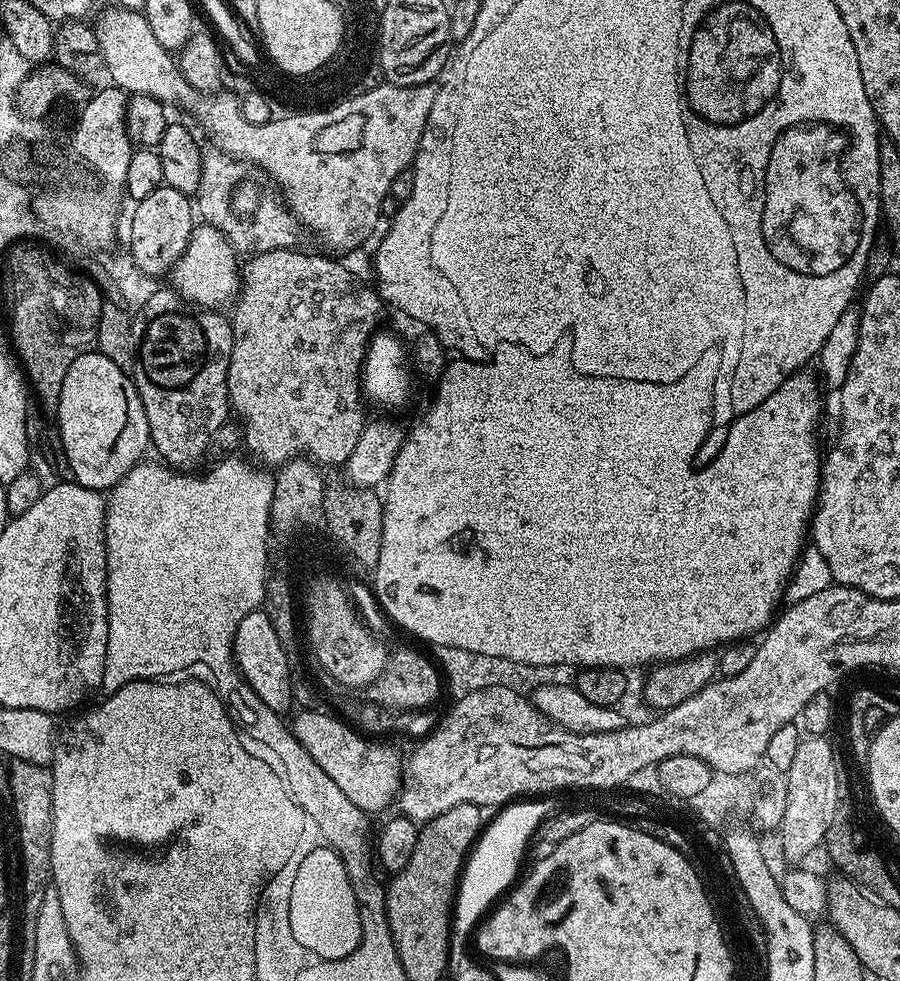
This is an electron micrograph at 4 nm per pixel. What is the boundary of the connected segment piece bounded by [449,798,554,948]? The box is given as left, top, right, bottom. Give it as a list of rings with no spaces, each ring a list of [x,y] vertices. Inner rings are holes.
[[[536,798],[505,805],[496,814],[498,816],[493,821],[491,819],[481,831],[481,836],[465,861],[453,903],[453,918],[449,931],[449,944],[453,948],[463,948],[469,943],[479,922],[495,905],[494,900],[513,882],[525,850],[527,853],[537,830],[553,813],[554,808],[548,800],[551,799]]]

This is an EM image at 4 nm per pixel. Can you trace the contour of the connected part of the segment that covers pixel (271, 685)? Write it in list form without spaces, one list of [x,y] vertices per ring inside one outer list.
[[[257,610],[246,614],[246,618],[238,622],[238,630],[234,634],[232,643],[232,659],[236,661],[240,674],[250,686],[250,690],[254,690],[254,694],[258,694],[258,698],[262,698],[262,702],[266,702],[270,710],[284,714],[287,713],[288,707],[293,707],[291,684],[294,673],[288,665],[290,654],[278,640],[274,622],[265,611]]]

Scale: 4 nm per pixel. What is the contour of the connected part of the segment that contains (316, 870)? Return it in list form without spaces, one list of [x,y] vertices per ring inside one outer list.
[[[324,844],[307,849],[295,865],[296,872],[291,875],[292,888],[288,891],[286,913],[289,928],[296,941],[309,949],[313,956],[331,961],[348,957],[361,942],[360,907],[354,894],[353,884],[346,874],[345,864],[332,848]]]

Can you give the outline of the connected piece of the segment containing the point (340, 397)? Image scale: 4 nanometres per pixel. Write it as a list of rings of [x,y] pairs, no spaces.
[[[291,247],[272,249],[269,252],[257,252],[249,259],[252,260],[249,264],[245,263],[243,265],[242,295],[235,305],[235,308],[237,307],[236,313],[231,313],[230,316],[232,322],[232,349],[230,350],[230,370],[228,371],[228,399],[231,411],[235,415],[237,412],[242,419],[248,420],[248,426],[246,425],[246,431],[243,433],[243,443],[246,445],[247,450],[249,448],[257,456],[255,459],[261,465],[279,466],[285,464],[287,460],[295,460],[307,453],[317,465],[336,464],[336,466],[343,466],[350,458],[350,453],[354,451],[354,446],[358,443],[358,438],[362,434],[366,423],[366,415],[364,416],[366,397],[362,391],[361,373],[368,344],[381,327],[380,308],[382,309],[382,297],[375,287],[367,288],[366,285],[360,284],[359,278],[346,265],[339,264],[336,261],[339,259],[328,254],[311,256],[308,252],[298,251],[295,247]]]

